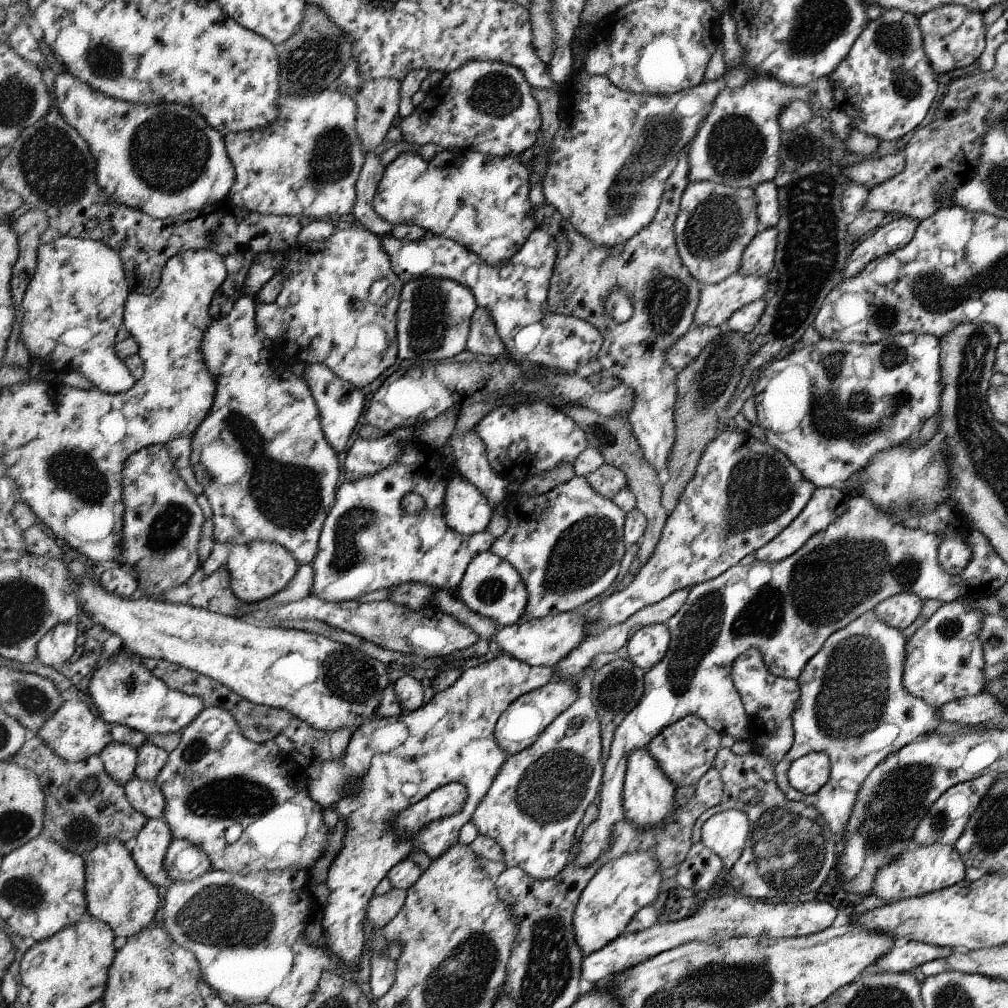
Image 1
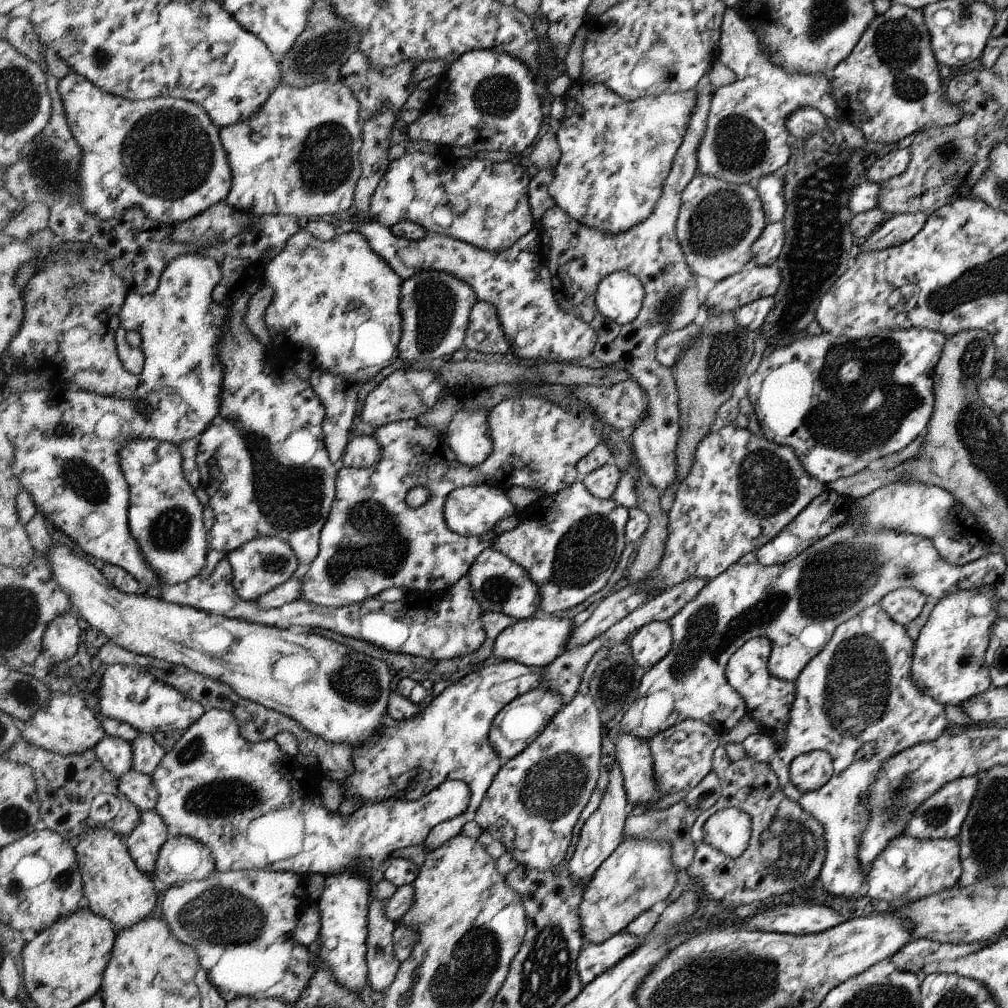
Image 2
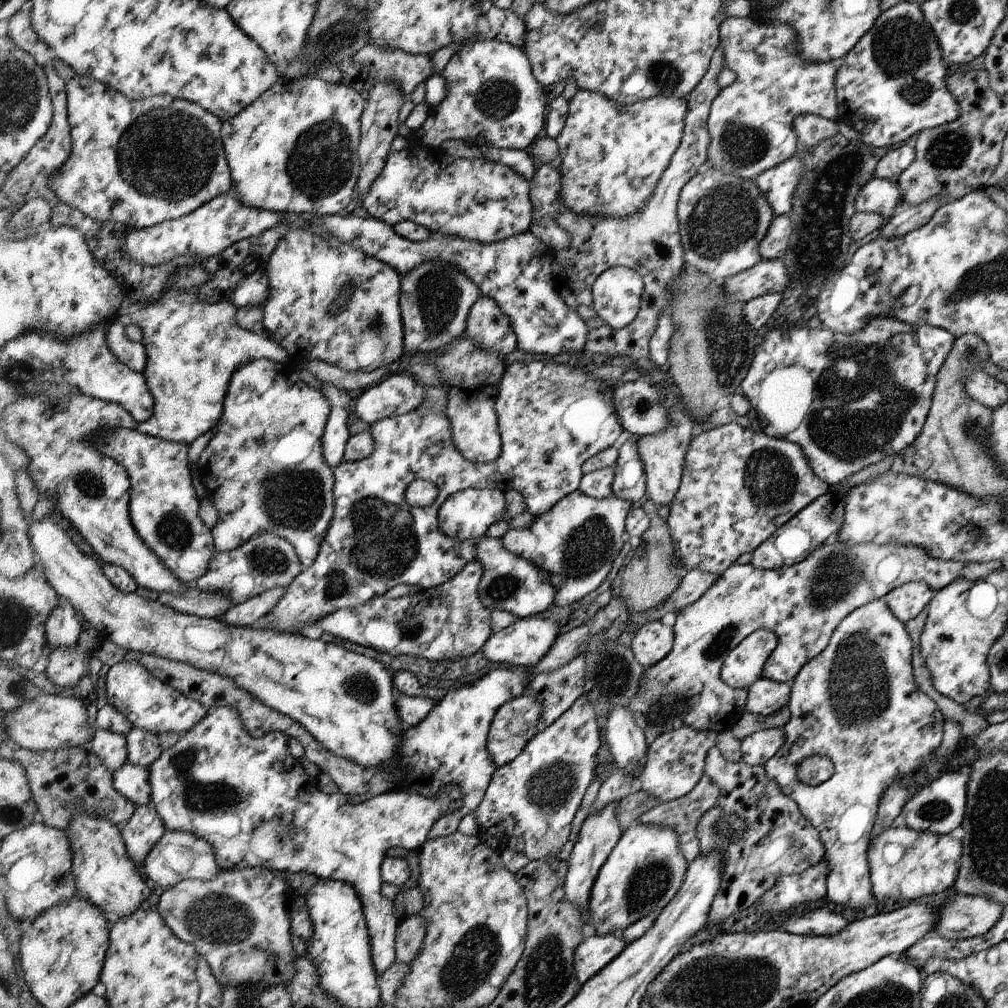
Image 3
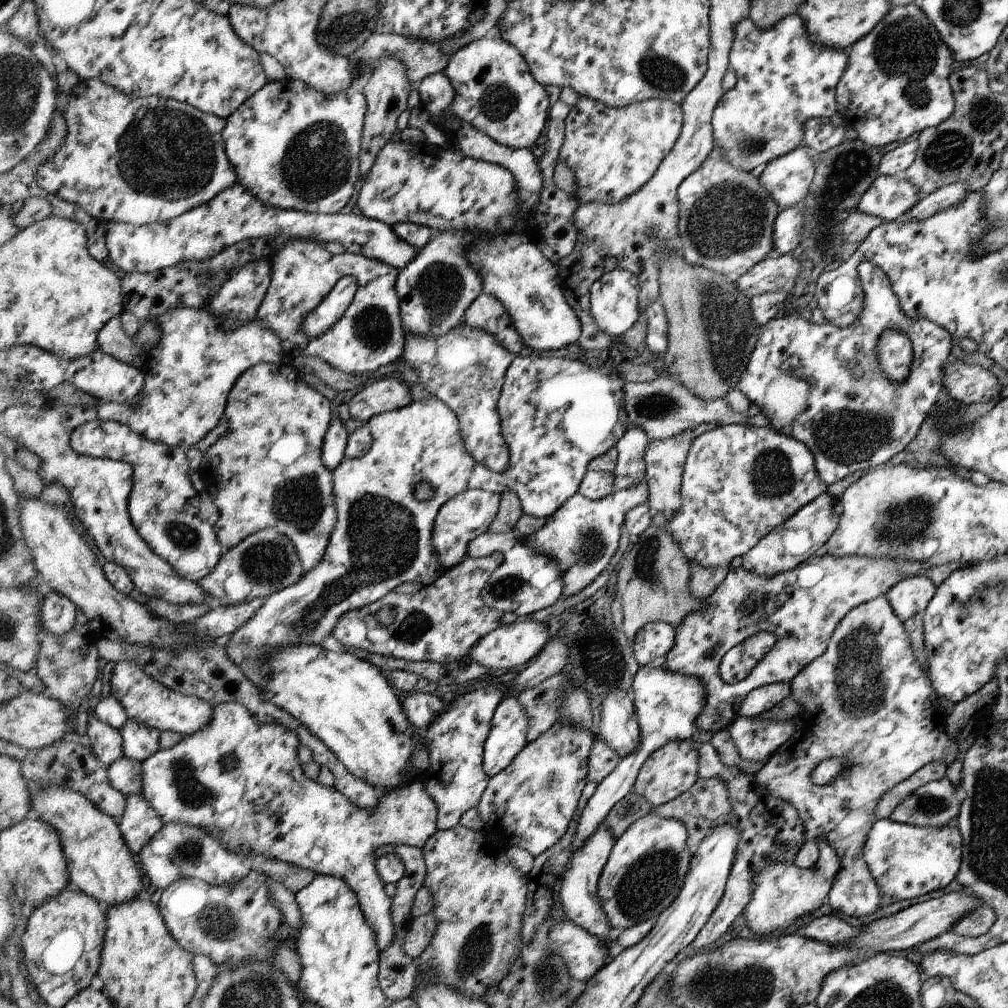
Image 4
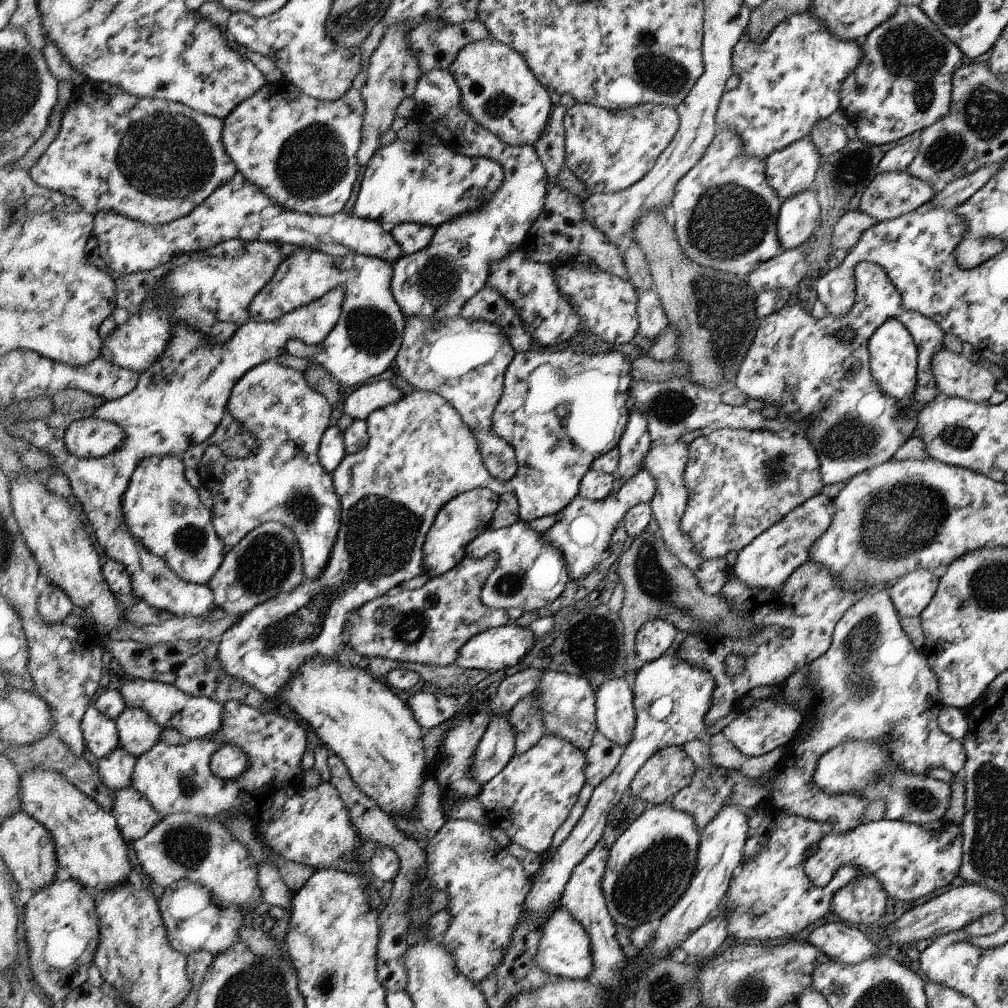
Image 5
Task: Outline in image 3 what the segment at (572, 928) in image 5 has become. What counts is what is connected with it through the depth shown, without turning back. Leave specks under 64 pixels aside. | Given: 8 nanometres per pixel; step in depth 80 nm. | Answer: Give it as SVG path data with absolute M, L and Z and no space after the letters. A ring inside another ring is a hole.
M594 935L583 940L573 954L574 970L581 984L600 973L616 957L624 952L628 943L622 936Z

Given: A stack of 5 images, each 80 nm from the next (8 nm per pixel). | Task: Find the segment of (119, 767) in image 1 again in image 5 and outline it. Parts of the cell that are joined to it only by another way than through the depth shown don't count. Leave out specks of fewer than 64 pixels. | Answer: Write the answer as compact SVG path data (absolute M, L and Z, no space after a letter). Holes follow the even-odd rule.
M96 704L88 709L83 727L87 746L99 761L109 757L121 747L121 730L118 723L106 716Z

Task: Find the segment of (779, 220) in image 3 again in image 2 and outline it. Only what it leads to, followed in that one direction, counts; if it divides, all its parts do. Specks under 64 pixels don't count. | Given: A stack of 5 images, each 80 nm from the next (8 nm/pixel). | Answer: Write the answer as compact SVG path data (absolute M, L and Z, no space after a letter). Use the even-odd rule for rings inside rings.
M782 221L768 223L764 232L752 246L753 258L751 265L774 266L778 254L782 252L782 244L784 244L784 223Z

